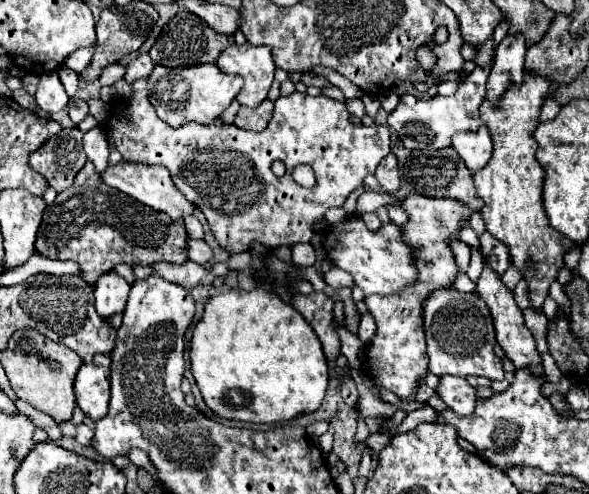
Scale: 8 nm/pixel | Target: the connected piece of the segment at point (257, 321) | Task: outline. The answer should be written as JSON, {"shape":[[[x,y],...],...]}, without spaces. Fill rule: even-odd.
{"shape":[[[254,288],[250,292],[246,290],[228,290],[228,292],[220,292],[208,298],[206,308],[202,318],[196,322],[194,332],[192,332],[192,342],[190,342],[190,368],[194,374],[194,380],[202,392],[202,398],[206,402],[206,406],[220,418],[226,420],[242,420],[242,422],[254,422],[254,424],[272,424],[272,422],[282,422],[282,420],[292,420],[298,414],[310,414],[314,410],[318,410],[318,406],[324,400],[326,388],[328,388],[328,362],[326,356],[322,352],[322,344],[316,336],[316,332],[312,330],[312,326],[302,318],[302,314],[298,314],[290,304],[282,302],[276,294],[264,290],[264,288]]]}

